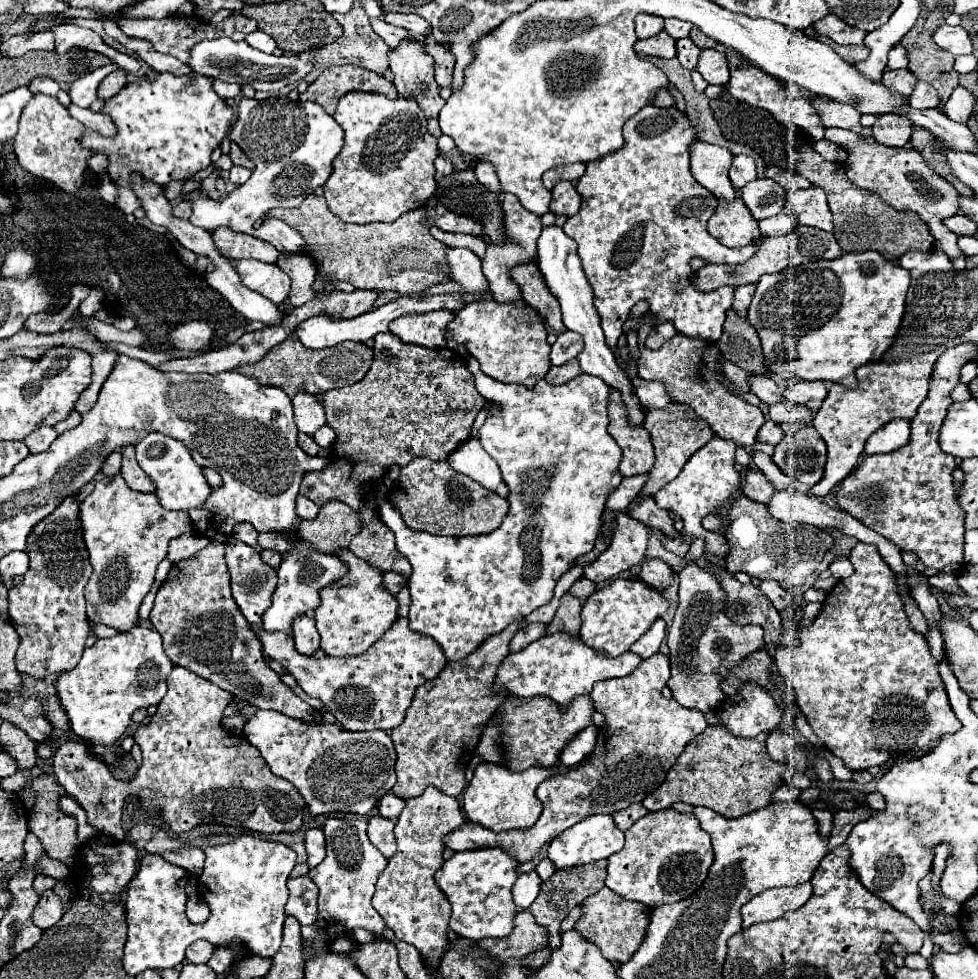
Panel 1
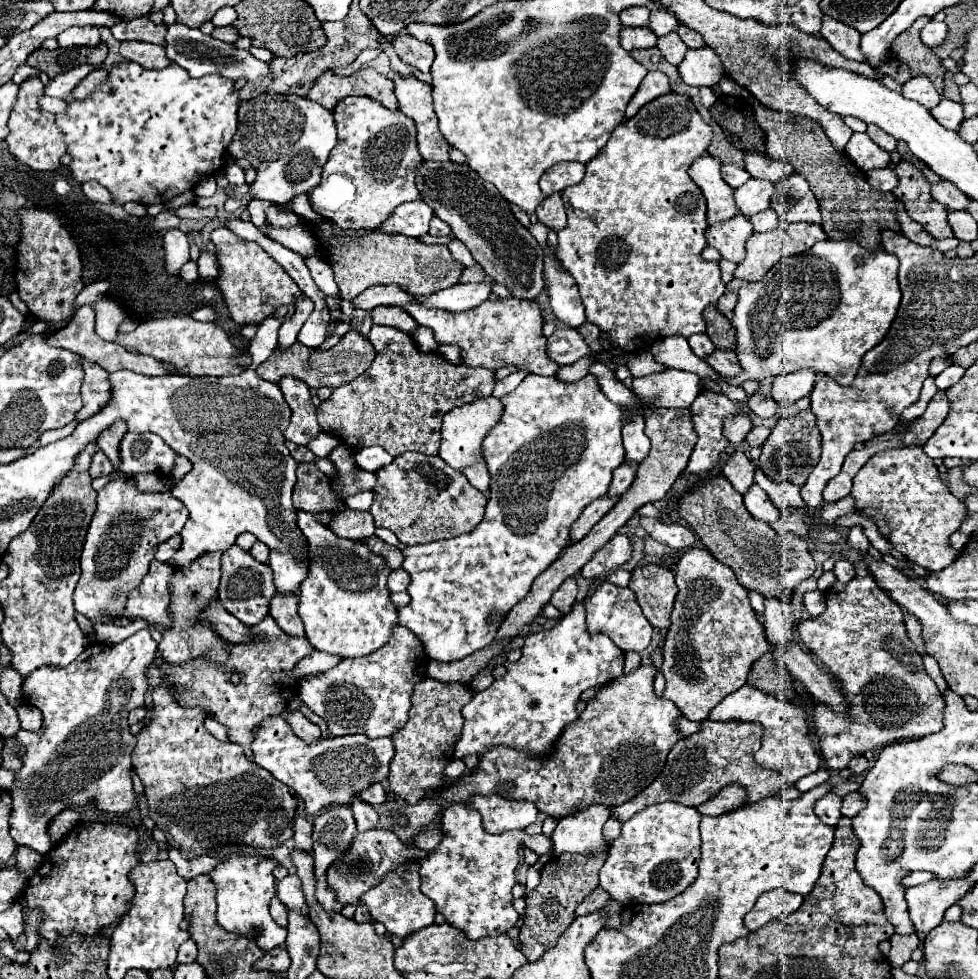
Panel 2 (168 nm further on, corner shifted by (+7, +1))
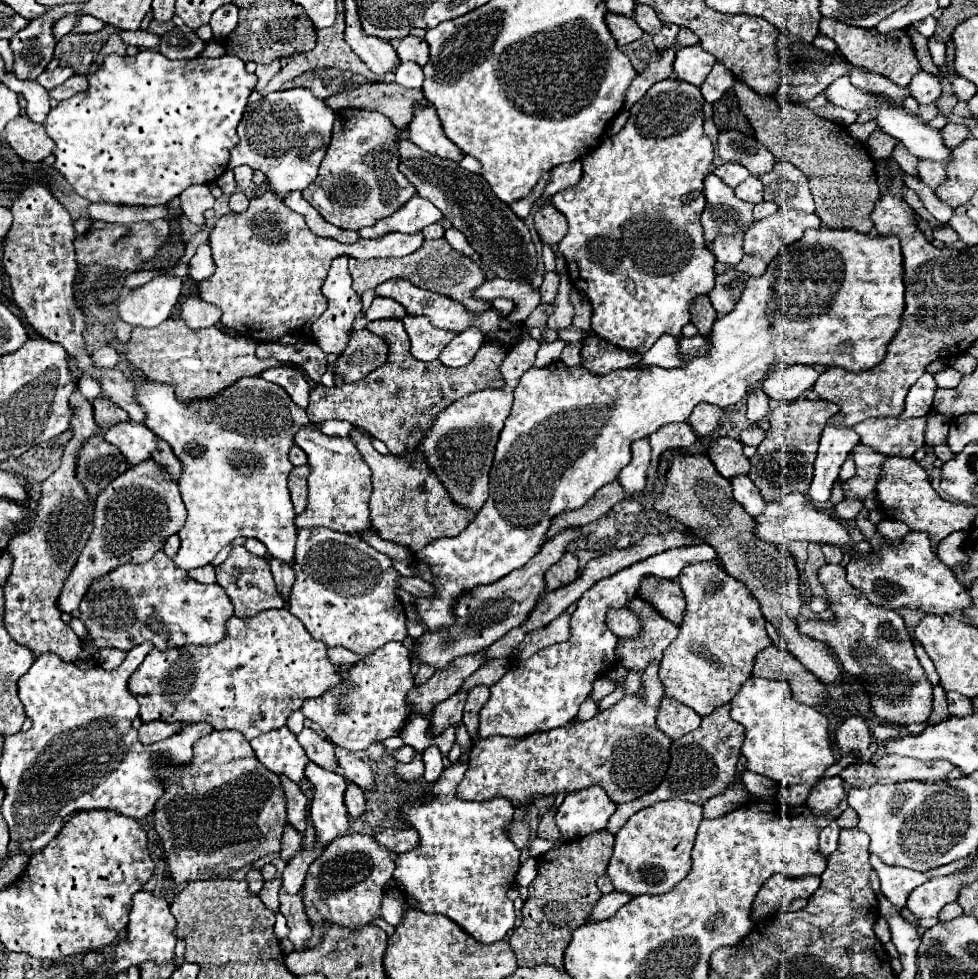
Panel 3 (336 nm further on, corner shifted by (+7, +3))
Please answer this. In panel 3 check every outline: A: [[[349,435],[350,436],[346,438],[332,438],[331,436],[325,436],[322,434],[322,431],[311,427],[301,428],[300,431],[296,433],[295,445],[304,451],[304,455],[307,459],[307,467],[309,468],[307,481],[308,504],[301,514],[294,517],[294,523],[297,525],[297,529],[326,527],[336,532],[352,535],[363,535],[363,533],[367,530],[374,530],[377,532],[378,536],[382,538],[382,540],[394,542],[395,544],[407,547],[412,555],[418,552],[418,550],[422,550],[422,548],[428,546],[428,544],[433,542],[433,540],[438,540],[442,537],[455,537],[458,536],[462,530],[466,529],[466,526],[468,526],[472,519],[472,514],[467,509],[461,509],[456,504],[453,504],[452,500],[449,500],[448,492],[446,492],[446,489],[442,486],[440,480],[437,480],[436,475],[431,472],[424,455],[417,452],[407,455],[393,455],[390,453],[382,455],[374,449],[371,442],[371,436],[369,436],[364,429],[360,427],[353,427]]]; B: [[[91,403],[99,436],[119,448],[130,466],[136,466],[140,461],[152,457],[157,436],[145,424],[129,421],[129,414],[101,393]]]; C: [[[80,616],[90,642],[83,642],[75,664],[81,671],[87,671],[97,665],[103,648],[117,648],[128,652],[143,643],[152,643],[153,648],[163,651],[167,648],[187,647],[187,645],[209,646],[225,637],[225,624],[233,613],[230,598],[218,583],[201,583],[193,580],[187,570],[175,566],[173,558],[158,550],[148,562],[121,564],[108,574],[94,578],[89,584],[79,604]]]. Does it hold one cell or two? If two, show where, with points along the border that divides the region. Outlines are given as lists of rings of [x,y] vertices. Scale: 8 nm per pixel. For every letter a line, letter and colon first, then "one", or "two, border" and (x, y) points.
A: two, border (348, 437), (355, 444), (371, 472), (372, 491), (368, 508), (374, 529)
B: two, border (128, 421), (118, 421), (112, 423), (107, 428), (99, 429)
C: one

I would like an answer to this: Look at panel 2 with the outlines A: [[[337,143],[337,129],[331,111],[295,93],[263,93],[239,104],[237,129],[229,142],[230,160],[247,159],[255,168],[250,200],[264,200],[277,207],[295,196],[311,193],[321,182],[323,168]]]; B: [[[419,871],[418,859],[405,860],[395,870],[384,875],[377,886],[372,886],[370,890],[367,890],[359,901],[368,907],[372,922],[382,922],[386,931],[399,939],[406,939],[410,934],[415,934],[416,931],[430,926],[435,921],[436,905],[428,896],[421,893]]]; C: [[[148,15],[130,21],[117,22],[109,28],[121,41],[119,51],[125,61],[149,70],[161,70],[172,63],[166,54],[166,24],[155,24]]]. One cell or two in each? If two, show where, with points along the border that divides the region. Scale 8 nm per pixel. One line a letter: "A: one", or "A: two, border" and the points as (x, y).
A: one
B: one
C: two, border (121, 41), (142, 40), (157, 43), (164, 47)

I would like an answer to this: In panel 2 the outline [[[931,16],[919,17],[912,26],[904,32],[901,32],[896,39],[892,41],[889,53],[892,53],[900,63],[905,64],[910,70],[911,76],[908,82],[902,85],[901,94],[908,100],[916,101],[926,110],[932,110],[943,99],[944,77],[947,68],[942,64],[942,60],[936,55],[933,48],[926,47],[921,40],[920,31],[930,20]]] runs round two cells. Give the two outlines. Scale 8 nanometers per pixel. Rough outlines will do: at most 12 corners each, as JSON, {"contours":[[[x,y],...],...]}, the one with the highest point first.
{"contours":[[[922,16],[892,41],[889,53],[912,77],[929,78],[943,95],[947,68],[922,43]],[[914,76],[902,85],[902,95],[932,110],[943,99],[932,81]]]}

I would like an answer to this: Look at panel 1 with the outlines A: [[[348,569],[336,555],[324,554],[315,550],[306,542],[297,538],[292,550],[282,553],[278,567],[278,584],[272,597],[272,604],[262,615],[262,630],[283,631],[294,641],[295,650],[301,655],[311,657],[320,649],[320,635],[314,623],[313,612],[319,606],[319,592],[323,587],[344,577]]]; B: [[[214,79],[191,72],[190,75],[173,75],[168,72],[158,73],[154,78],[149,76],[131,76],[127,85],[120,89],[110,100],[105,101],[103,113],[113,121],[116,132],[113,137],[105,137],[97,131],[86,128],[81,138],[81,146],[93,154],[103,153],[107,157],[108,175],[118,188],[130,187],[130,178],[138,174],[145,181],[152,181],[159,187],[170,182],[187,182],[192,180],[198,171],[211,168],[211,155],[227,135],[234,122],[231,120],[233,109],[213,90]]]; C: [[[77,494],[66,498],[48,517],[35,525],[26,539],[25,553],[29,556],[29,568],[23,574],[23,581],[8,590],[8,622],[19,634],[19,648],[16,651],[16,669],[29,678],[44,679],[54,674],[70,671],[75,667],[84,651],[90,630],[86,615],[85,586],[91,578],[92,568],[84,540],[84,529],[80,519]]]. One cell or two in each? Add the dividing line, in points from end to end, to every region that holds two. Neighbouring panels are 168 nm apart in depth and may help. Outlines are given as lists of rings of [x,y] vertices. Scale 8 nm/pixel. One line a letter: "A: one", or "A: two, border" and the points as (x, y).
A: two, border (312, 614), (300, 614), (290, 625), (291, 635)
B: one
C: one

